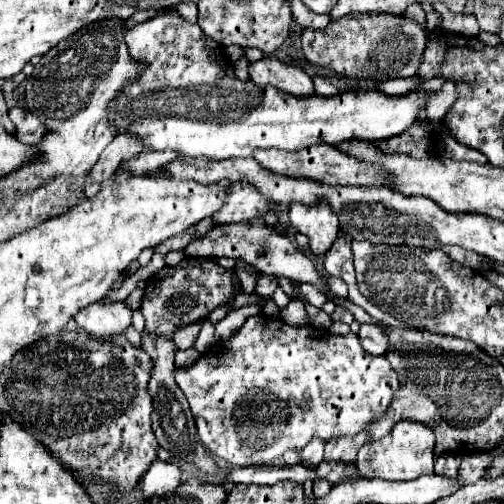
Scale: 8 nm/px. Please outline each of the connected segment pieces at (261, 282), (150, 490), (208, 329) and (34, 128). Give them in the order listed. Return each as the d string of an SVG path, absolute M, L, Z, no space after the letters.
M261 274L259 280L257 280L257 288L255 288L255 292L261 294L261 296L271 296L271 294L275 292L277 286L279 286L279 284L277 284L277 276Z
M155 460L149 468L149 472L145 474L145 482L143 482L141 490L145 494L145 500L151 500L151 498L159 498L159 496L173 492L179 484L181 484L179 466L173 462Z
M203 322L201 332L199 332L193 348L195 348L197 352L205 352L205 350L215 342L215 334L213 334L213 332L215 332L215 326L209 324L209 322Z
M15 106L11 108L11 122L15 124L15 138L19 142L29 142L29 144L37 144L41 140L41 136L45 134L45 126L39 122L37 116L33 116L31 112Z

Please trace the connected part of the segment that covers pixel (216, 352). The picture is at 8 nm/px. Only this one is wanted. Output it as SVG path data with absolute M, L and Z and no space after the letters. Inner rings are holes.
M251 316L251 318L247 318L245 324L229 340L215 342L193 366L189 366L185 370L175 370L175 380L177 380L179 388L183 390L183 394L189 400L191 414L195 418L195 426L197 426L197 434L199 434L201 444L205 448L209 448L213 454L217 454L219 458L233 464L233 466L267 466L275 458L283 456L283 452L287 452L287 450L303 450L313 438L321 438L321 440L327 442L331 438L355 436L359 432L365 432L381 414L387 412L387 408L391 406L393 394L399 390L397 374L389 366L387 358L385 356L375 358L371 354L365 354L365 350L359 344L359 338L355 334L347 334L347 336L335 336L331 332L315 334L315 330L311 326L293 328L289 324L283 324L279 318L269 318L269 316Z

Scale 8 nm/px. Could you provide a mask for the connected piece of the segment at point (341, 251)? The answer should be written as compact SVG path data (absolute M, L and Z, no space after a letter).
M339 236L337 242L325 252L325 272L329 276L337 276L345 280L349 288L357 288L355 282L355 268L353 268L353 254L351 254L351 238Z

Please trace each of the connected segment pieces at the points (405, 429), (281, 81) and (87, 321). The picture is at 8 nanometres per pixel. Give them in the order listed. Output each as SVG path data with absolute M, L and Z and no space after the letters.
M403 420L391 434L377 442L367 442L355 460L357 476L361 478L381 478L381 480L415 480L423 474L433 474L433 444L435 434L427 426Z
M267 56L257 62L251 62L249 74L251 74L251 82L257 86L273 86L295 98L315 96L315 86L311 76L307 76L297 66L279 62L277 58Z
M101 300L89 304L75 316L75 322L89 334L105 340L115 334L123 334L131 324L131 308L121 300Z

